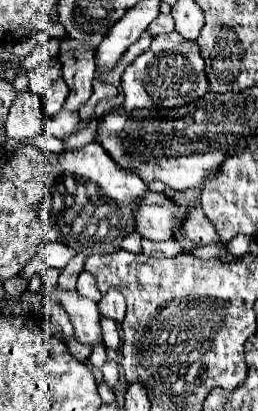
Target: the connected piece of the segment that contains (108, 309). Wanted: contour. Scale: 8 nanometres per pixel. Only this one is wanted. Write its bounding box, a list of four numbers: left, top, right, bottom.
[99,289,125,323]

